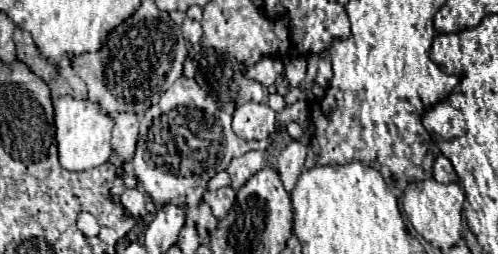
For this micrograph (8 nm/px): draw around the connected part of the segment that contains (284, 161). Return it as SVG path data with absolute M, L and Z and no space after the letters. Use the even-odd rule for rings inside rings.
M292 141L278 157L276 171L280 173L280 179L288 193L294 189L294 185L298 181L296 177L304 169L304 159L306 159L306 147L300 141Z

